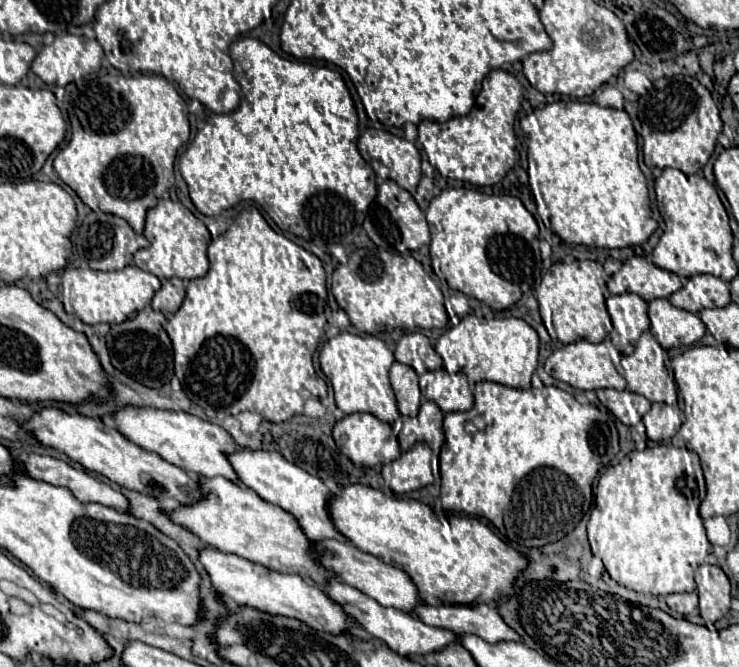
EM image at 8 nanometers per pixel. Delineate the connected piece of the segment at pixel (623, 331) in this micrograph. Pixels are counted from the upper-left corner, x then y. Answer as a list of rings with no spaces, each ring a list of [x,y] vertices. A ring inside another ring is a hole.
[[[620,294],[610,296],[606,306],[613,324],[609,335],[612,343],[621,354],[632,354],[640,334],[650,328],[650,318],[646,312],[648,304],[636,294]]]

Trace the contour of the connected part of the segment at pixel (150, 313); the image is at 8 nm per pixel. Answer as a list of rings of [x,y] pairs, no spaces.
[[[146,308],[136,318],[114,324],[106,336],[112,366],[148,388],[162,388],[174,376],[172,344],[162,326],[164,320],[166,318],[162,312],[154,312],[152,308]]]

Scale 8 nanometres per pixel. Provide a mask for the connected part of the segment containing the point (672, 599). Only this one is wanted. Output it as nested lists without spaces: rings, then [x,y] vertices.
[[[696,592],[670,594],[670,596],[666,596],[666,604],[672,610],[676,610],[676,612],[680,612],[680,614],[686,616],[686,614],[690,614],[690,612],[694,612],[698,608],[698,596],[696,596]]]

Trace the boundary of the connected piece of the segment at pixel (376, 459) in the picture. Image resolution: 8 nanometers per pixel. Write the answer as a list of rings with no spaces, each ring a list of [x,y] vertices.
[[[348,414],[340,422],[336,422],[332,432],[336,446],[340,452],[344,452],[356,466],[376,466],[376,464],[388,464],[400,456],[398,440],[392,432],[392,426],[378,420],[372,414]]]

